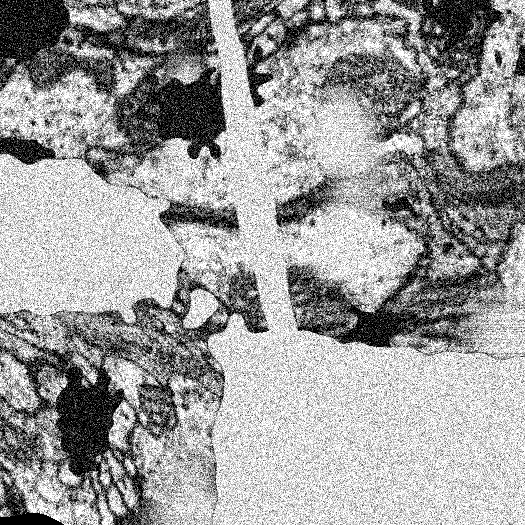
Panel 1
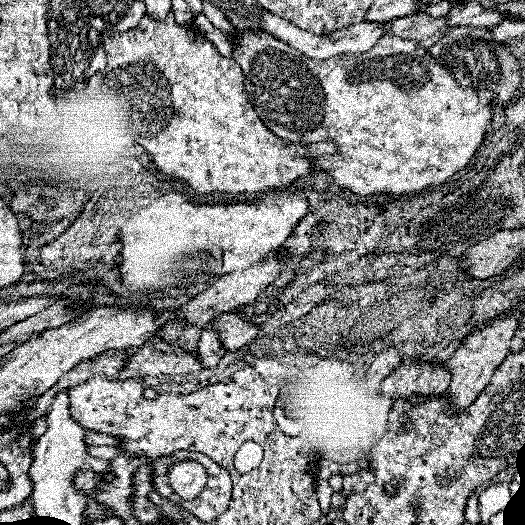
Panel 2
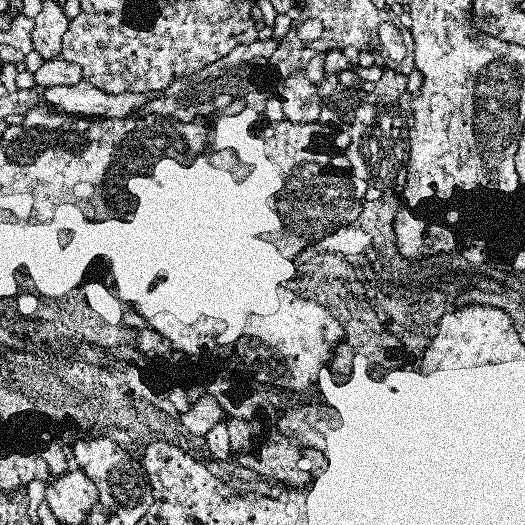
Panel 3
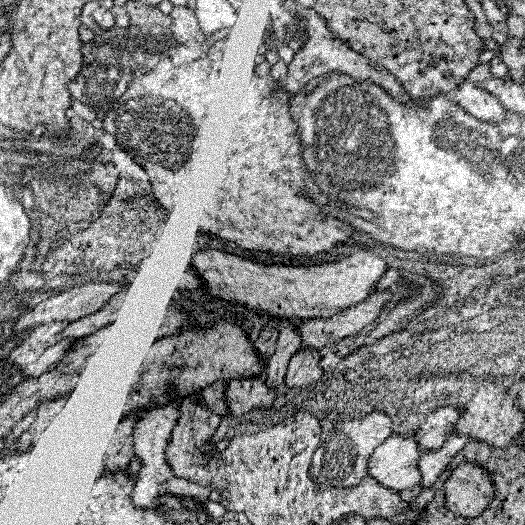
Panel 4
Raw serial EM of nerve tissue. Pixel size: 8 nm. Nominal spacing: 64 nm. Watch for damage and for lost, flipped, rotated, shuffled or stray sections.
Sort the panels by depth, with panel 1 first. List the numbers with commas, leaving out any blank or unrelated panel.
1, 3, 2, 4

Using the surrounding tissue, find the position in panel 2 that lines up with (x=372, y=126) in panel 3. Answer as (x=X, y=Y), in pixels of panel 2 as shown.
(x=86, y=28)

